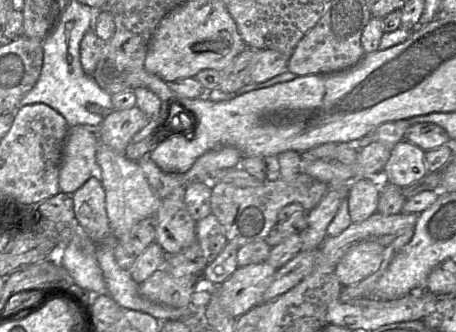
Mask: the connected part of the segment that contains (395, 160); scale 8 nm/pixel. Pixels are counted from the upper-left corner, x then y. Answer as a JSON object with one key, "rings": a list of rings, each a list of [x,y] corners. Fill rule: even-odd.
{"rings":[[[401,141],[390,150],[382,175],[387,183],[405,187],[428,173],[425,151],[408,141]]]}

